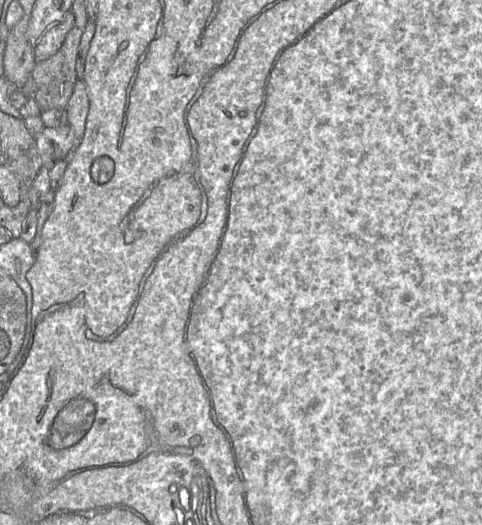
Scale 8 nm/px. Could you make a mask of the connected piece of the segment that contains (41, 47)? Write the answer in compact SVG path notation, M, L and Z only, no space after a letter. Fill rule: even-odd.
M70 10L44 32L34 49L35 62L44 61L58 52L68 32L73 28L74 20L74 14Z

